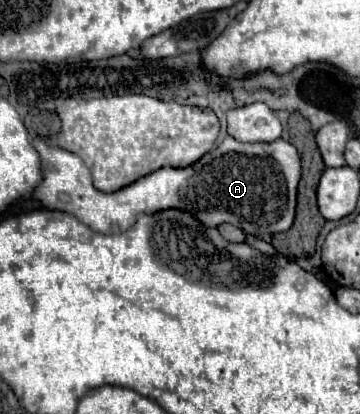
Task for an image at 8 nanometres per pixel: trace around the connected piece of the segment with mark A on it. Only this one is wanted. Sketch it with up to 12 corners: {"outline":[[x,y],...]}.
{"outline":[[227,136],[187,168],[113,194],[41,138],[33,198],[103,234],[179,208],[205,226],[287,232],[293,144]]}

